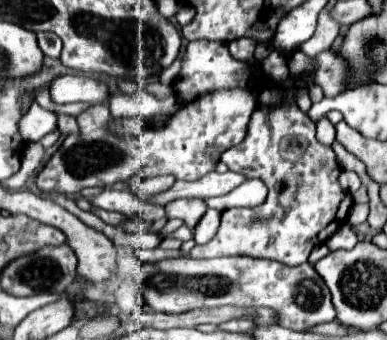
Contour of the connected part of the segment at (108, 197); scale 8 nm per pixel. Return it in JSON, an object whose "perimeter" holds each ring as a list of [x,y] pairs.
{"perimeter":[[[104,190],[100,196],[90,198],[94,206],[100,206],[104,210],[116,210],[124,216],[140,216],[140,202],[130,192],[120,190]]]}

